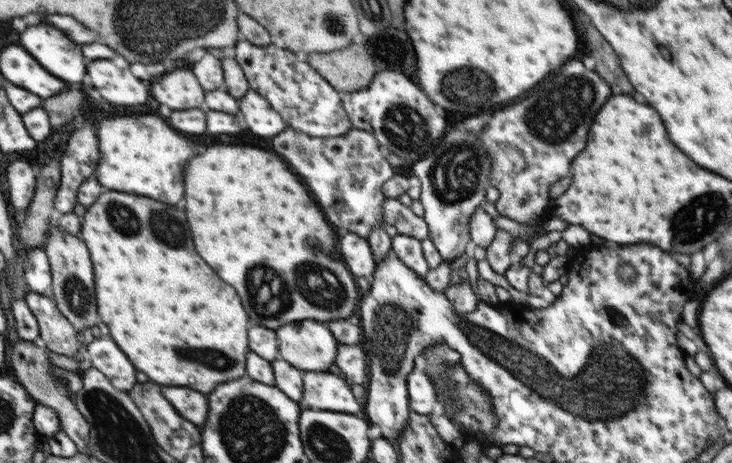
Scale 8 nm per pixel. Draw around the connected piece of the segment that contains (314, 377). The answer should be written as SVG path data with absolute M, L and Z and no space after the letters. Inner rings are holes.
M304 371L301 409L332 410L361 416L364 405L358 403L350 384L330 372Z

